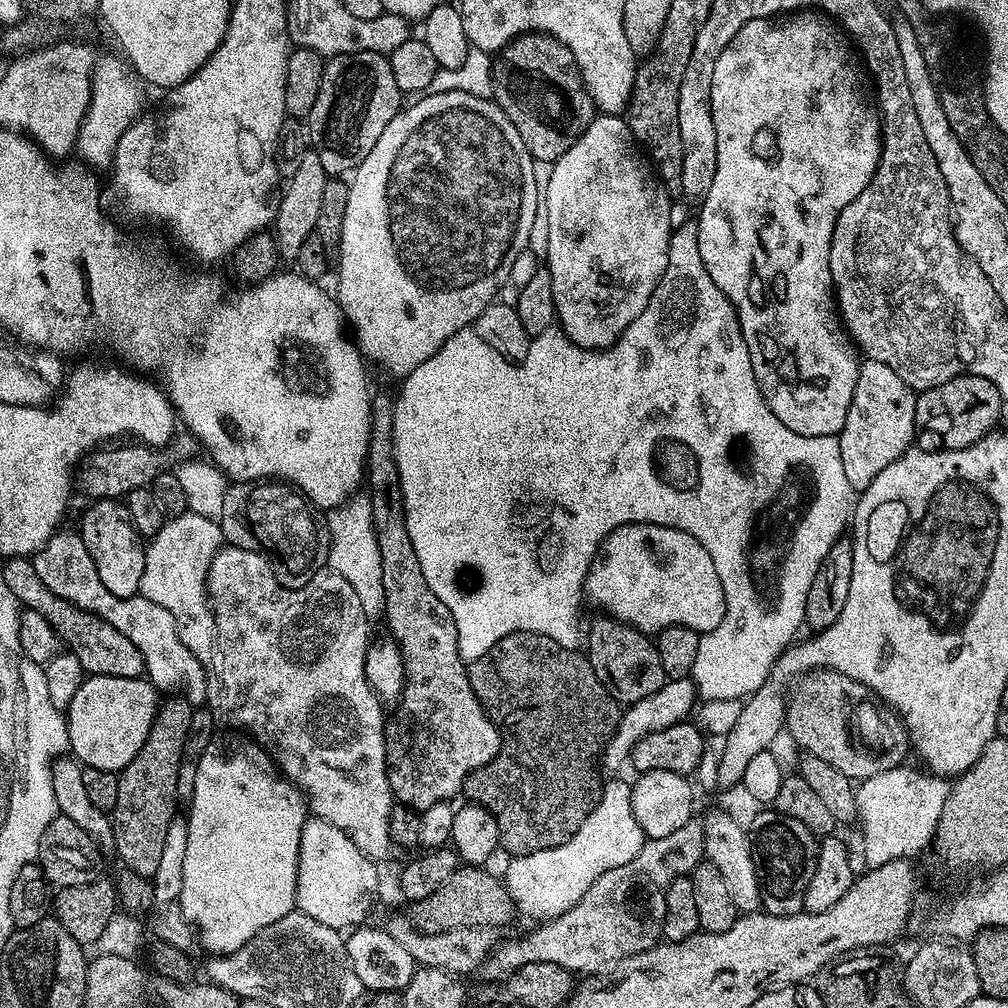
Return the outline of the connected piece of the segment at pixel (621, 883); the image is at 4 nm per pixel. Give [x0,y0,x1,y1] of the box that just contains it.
[482,819,704,982]

